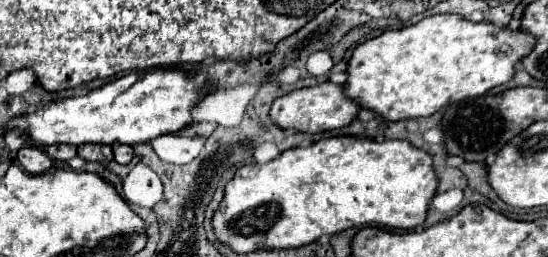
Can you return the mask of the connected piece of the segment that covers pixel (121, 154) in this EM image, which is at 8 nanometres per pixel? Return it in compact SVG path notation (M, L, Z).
M112 143L112 151L114 151L114 161L126 165L132 161L134 153L132 153L132 147L130 145L120 145L120 143Z

